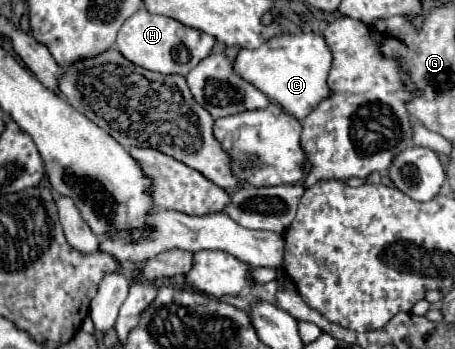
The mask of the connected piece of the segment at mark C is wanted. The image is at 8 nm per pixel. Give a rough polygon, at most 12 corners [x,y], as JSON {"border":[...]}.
{"border":[[315,33],[239,49],[233,71],[305,119],[331,91]]}

